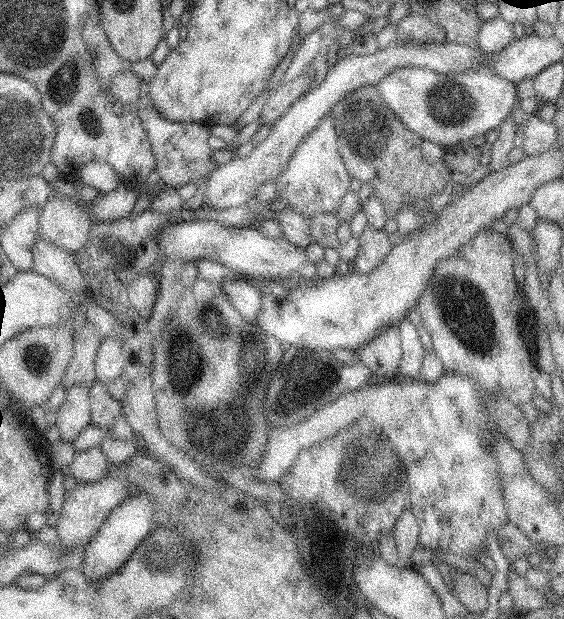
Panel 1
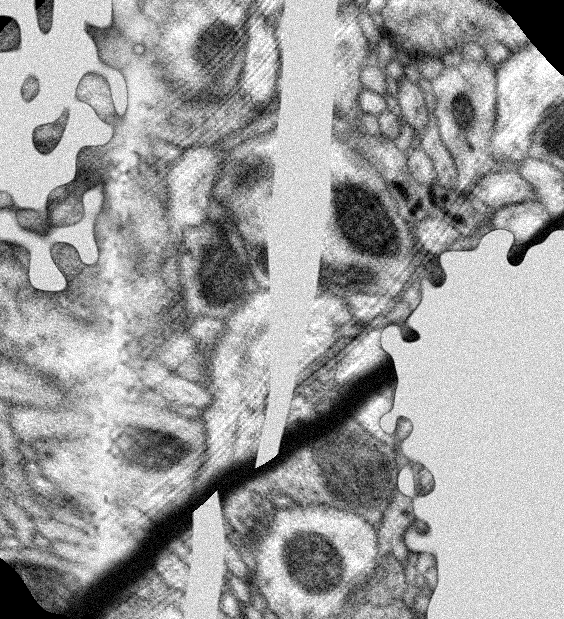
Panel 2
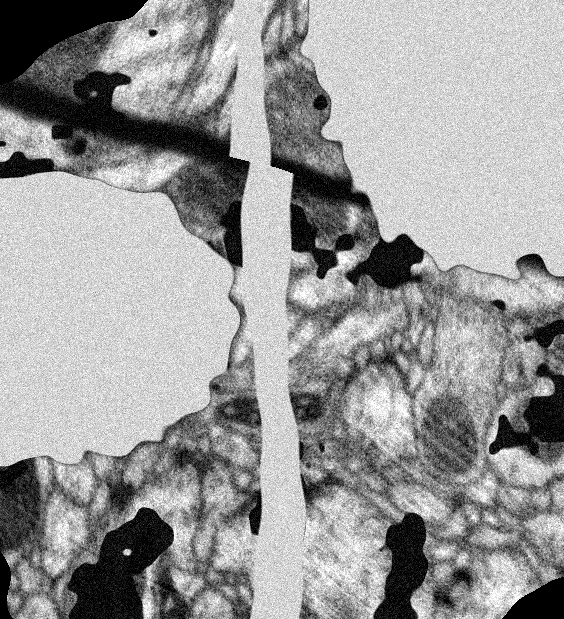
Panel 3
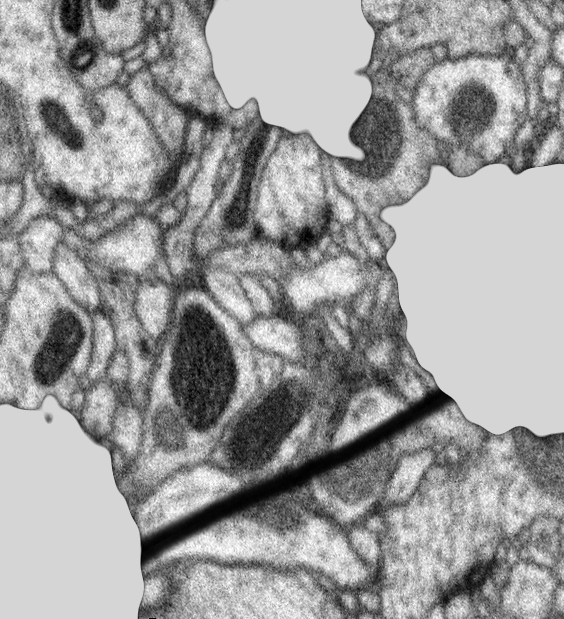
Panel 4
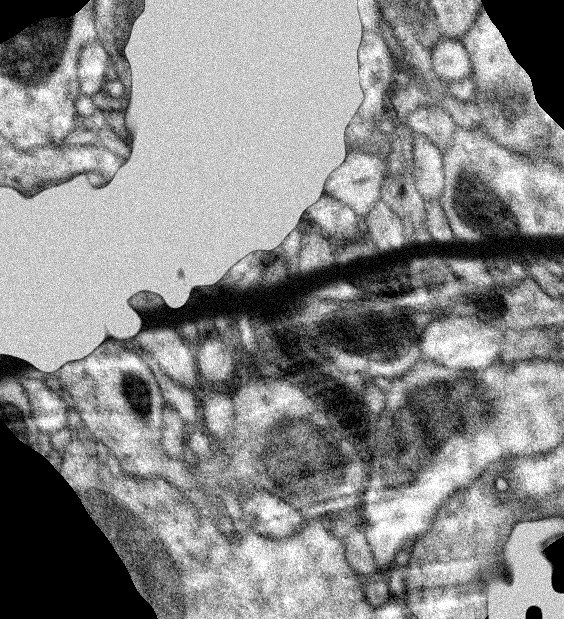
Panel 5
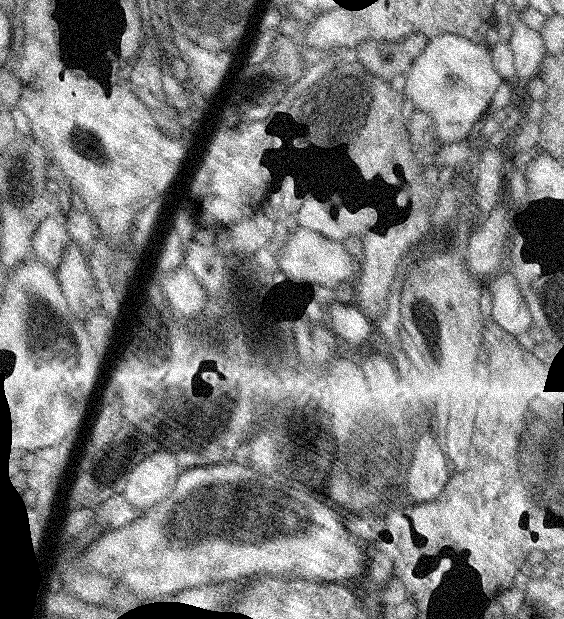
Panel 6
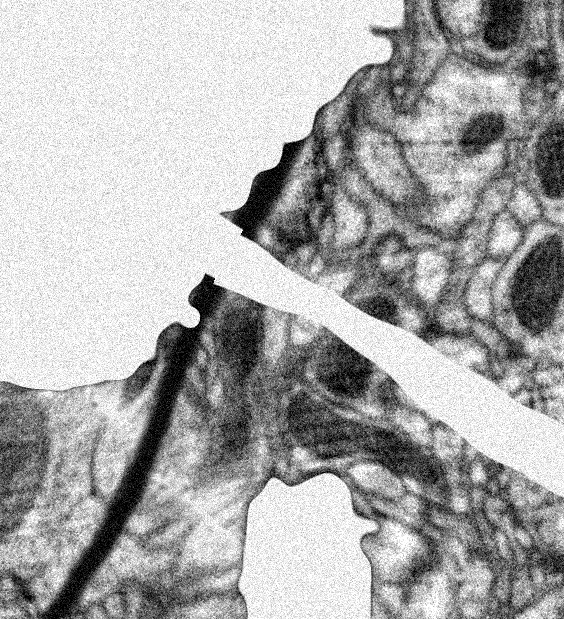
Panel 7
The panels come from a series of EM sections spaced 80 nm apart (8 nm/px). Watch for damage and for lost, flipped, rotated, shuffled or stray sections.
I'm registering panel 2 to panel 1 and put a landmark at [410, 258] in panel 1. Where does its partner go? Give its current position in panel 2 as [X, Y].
[244, 441]

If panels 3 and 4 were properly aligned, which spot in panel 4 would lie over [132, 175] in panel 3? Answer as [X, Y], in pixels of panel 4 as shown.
[198, 502]

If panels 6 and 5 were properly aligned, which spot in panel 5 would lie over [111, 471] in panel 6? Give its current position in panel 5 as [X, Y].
[483, 305]

